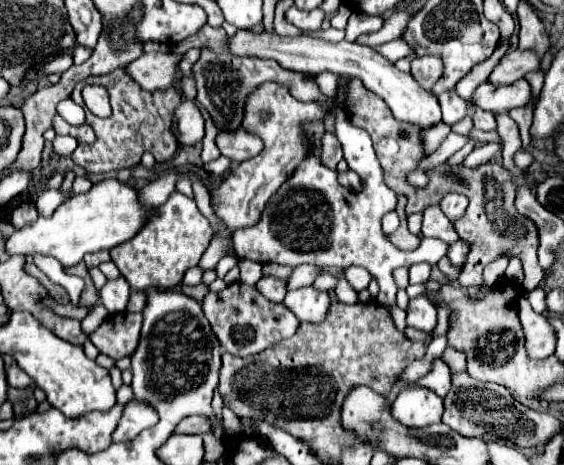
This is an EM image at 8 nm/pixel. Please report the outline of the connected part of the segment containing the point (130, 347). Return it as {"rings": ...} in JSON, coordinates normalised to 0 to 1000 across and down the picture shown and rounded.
{"rings":[[[204,673],[193,677],[172,712],[158,720],[165,742],[193,763],[197,772],[215,772],[225,763],[236,763],[243,738],[246,738],[246,712],[250,712],[250,673]]]}

